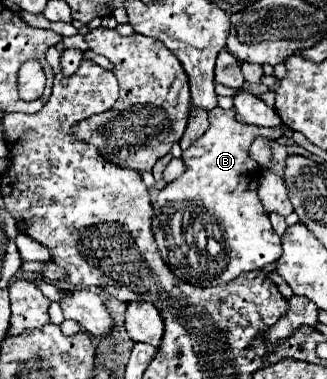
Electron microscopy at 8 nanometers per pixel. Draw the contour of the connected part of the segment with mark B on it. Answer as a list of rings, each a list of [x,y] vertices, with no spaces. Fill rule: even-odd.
[[[216,106],[210,112],[210,126],[206,134],[198,138],[188,150],[182,152],[186,172],[178,180],[170,182],[164,190],[160,190],[158,200],[154,202],[154,218],[152,218],[154,238],[164,262],[172,268],[172,272],[178,278],[202,288],[218,286],[218,284],[228,284],[242,272],[264,268],[266,264],[276,262],[280,258],[282,254],[280,236],[274,232],[268,214],[258,198],[258,180],[262,168],[250,158],[248,150],[256,138],[276,140],[286,129],[284,124],[273,129],[242,124],[234,118],[234,108],[222,110]]]

